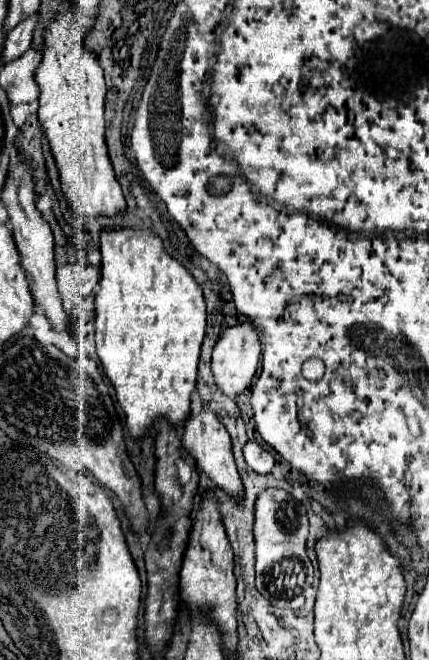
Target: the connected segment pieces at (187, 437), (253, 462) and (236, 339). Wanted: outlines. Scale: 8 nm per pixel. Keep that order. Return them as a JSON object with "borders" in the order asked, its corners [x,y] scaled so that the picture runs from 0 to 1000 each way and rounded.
{"borders":[[[[471,618],[466,630],[448,630],[434,636],[429,642],[429,667],[424,676],[438,688],[448,688],[448,694],[457,697],[457,706],[508,736],[517,739],[531,752],[541,752],[545,758],[564,758],[564,724],[550,712],[545,703],[545,691],[541,691],[541,673],[536,673],[536,658],[527,655],[527,648],[517,645],[517,639],[508,639],[508,633],[485,621]]],[[[578,670],[569,676],[569,694],[573,703],[601,718],[625,718],[639,709],[639,691],[620,685],[601,670]]],[[[550,491],[522,500],[494,533],[494,567],[499,567],[499,576],[508,579],[508,588],[536,603],[550,603],[555,597],[564,597],[583,585],[597,567],[601,545],[606,545],[606,515],[587,491]]]]}

